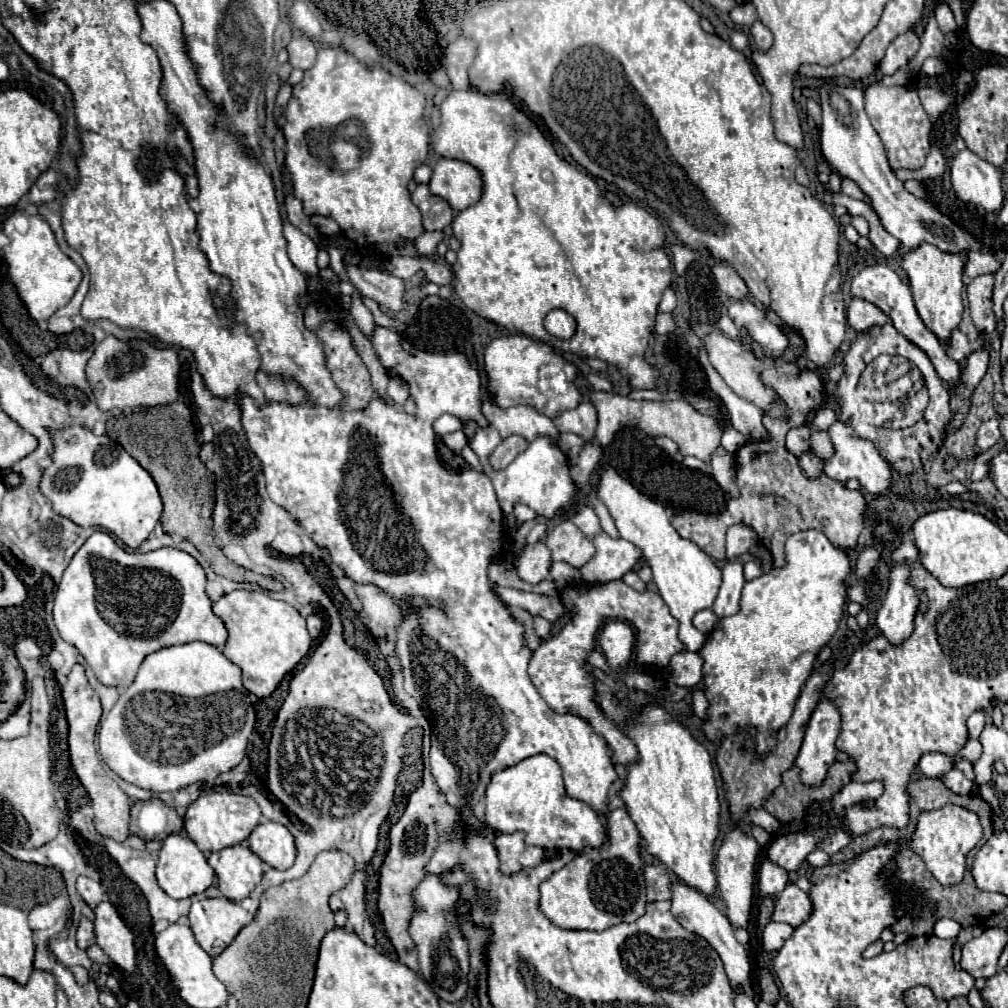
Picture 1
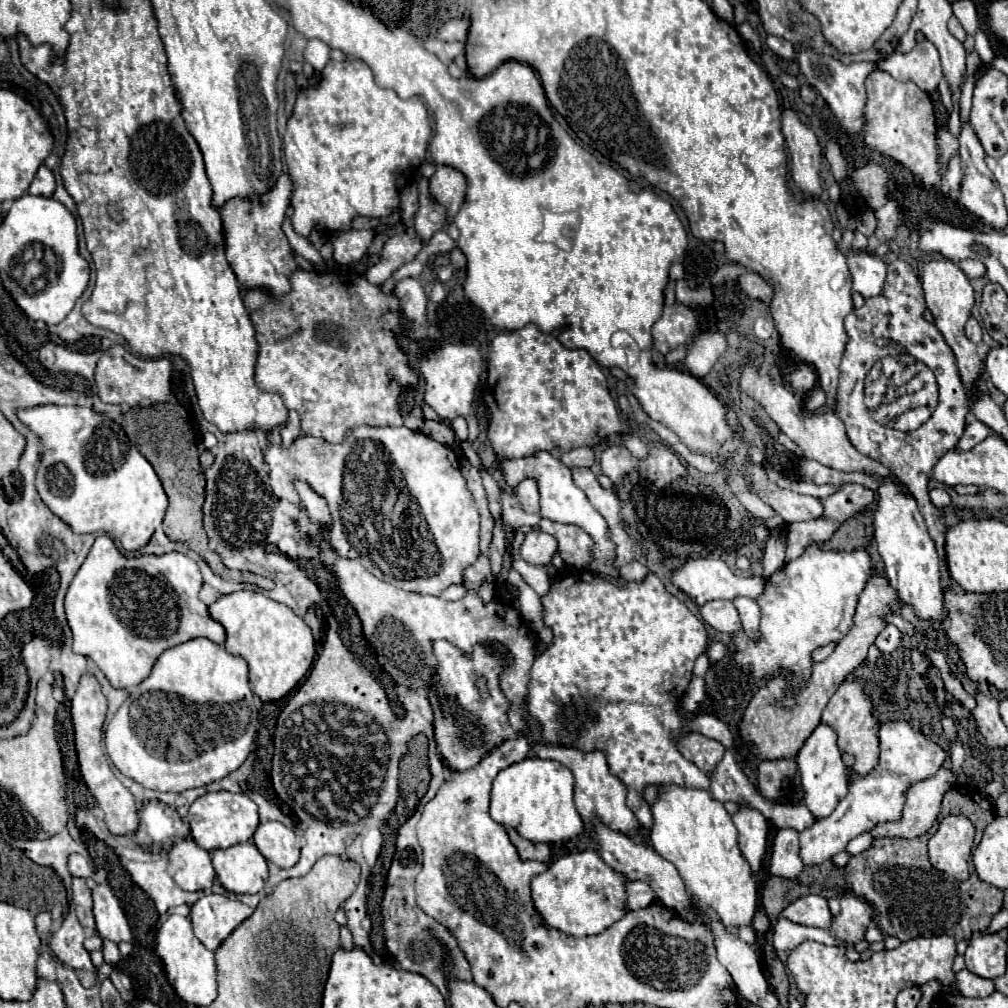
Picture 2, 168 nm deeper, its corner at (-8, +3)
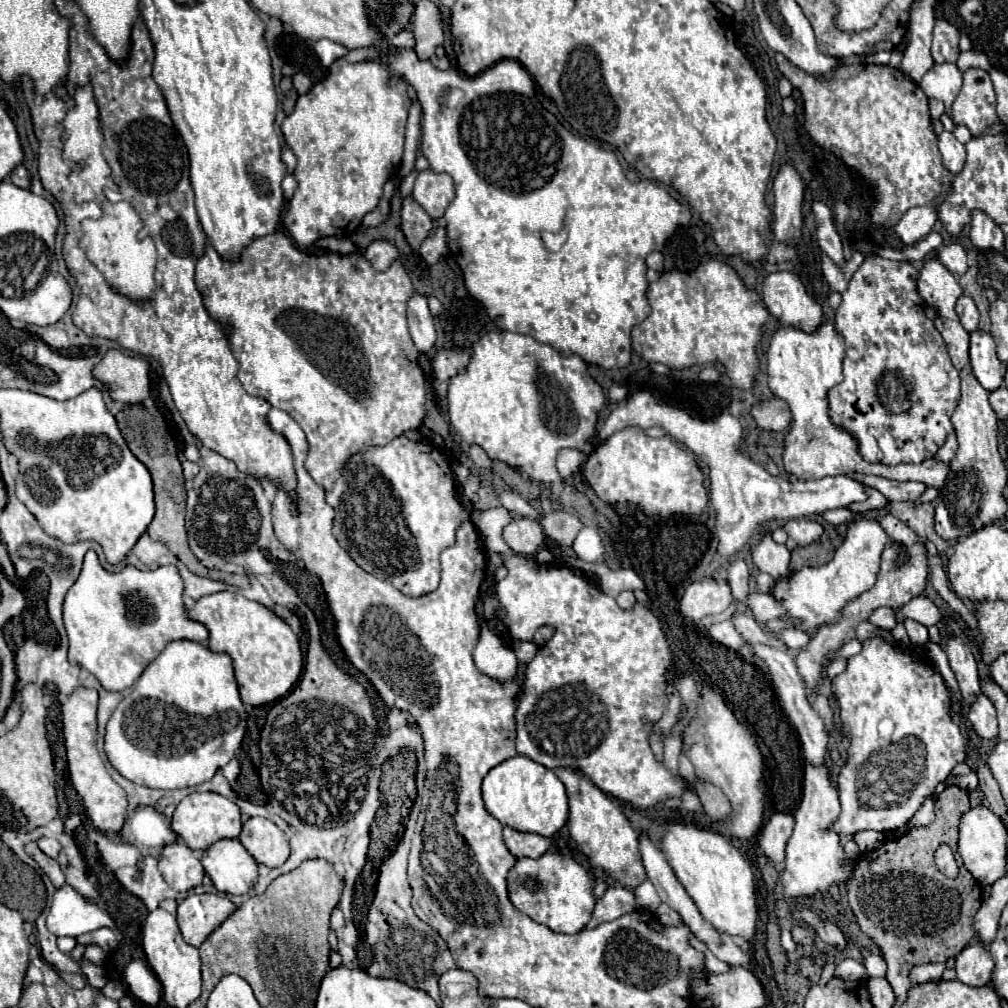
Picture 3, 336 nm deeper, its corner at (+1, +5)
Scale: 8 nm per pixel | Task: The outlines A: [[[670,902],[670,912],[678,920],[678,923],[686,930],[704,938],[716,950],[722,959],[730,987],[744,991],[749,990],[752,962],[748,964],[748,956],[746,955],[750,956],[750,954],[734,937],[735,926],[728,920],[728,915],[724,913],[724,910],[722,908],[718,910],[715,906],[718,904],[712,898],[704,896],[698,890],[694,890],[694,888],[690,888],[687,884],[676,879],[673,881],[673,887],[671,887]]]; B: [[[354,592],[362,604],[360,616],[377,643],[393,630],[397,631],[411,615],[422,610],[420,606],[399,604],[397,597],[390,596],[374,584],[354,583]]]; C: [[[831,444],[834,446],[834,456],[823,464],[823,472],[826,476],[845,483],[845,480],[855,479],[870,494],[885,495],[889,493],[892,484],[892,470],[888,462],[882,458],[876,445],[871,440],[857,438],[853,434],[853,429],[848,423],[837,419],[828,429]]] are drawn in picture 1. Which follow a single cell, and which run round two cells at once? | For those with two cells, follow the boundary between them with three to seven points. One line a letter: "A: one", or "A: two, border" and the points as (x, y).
A: one
B: one
C: one

